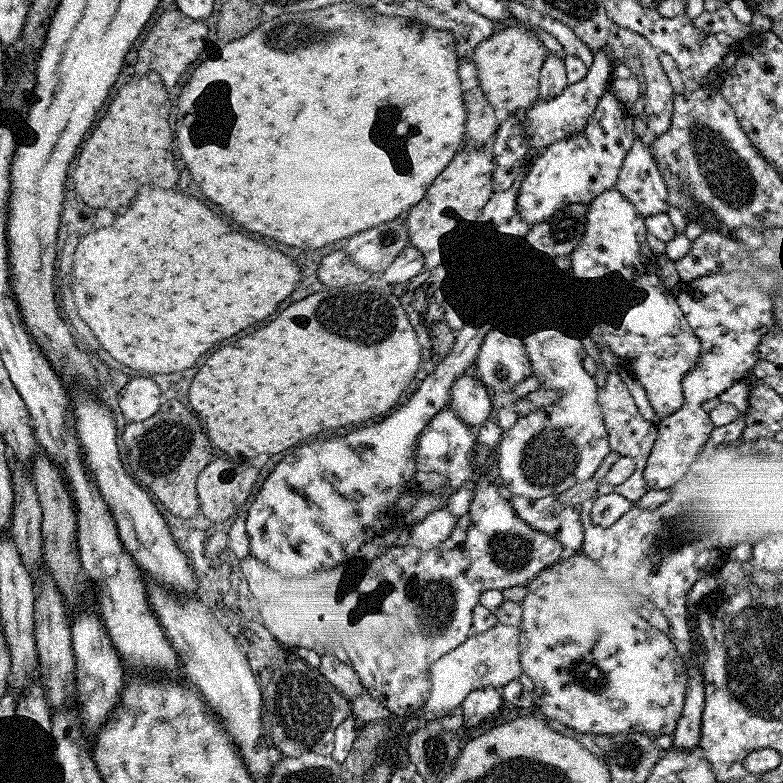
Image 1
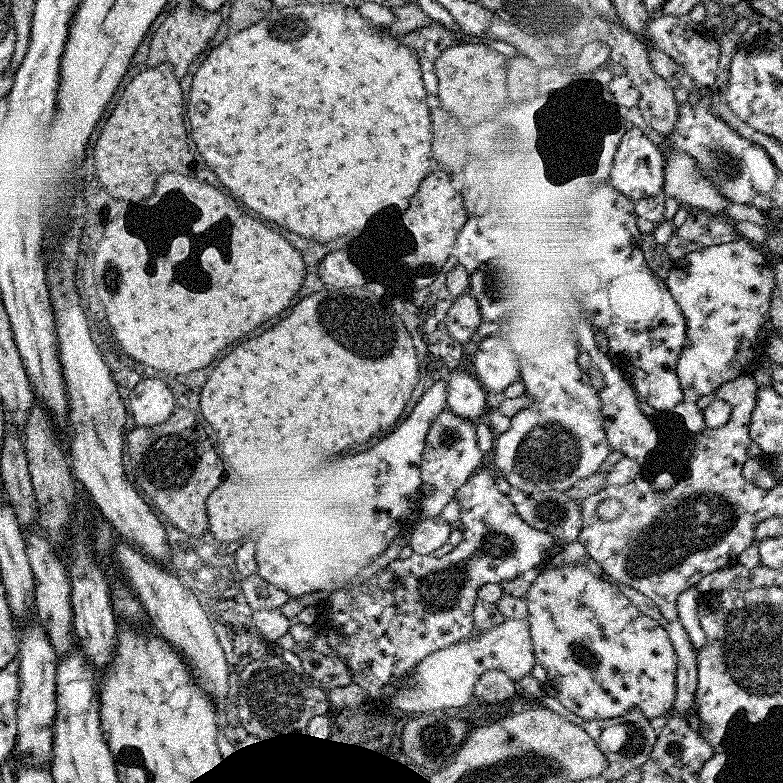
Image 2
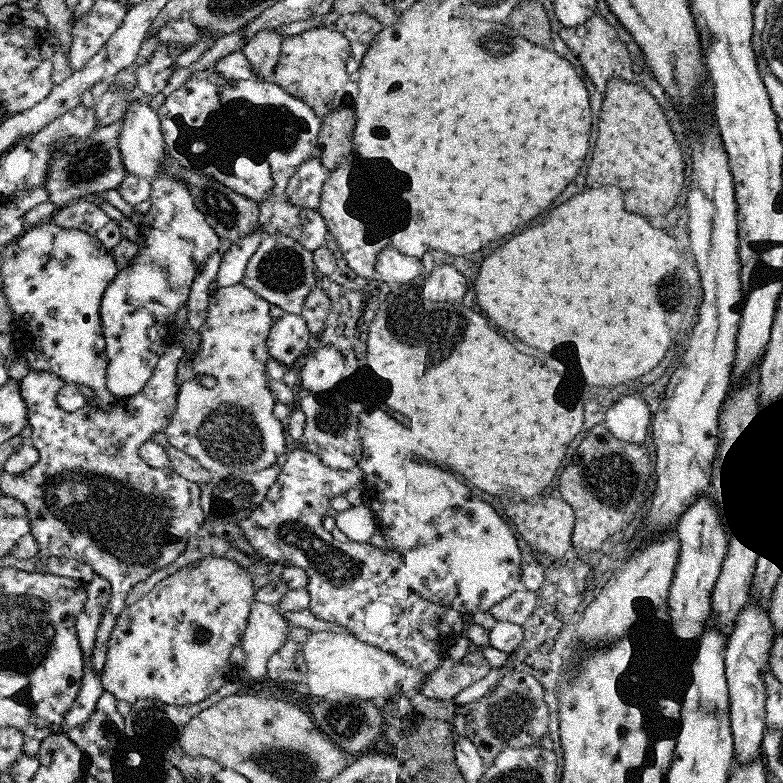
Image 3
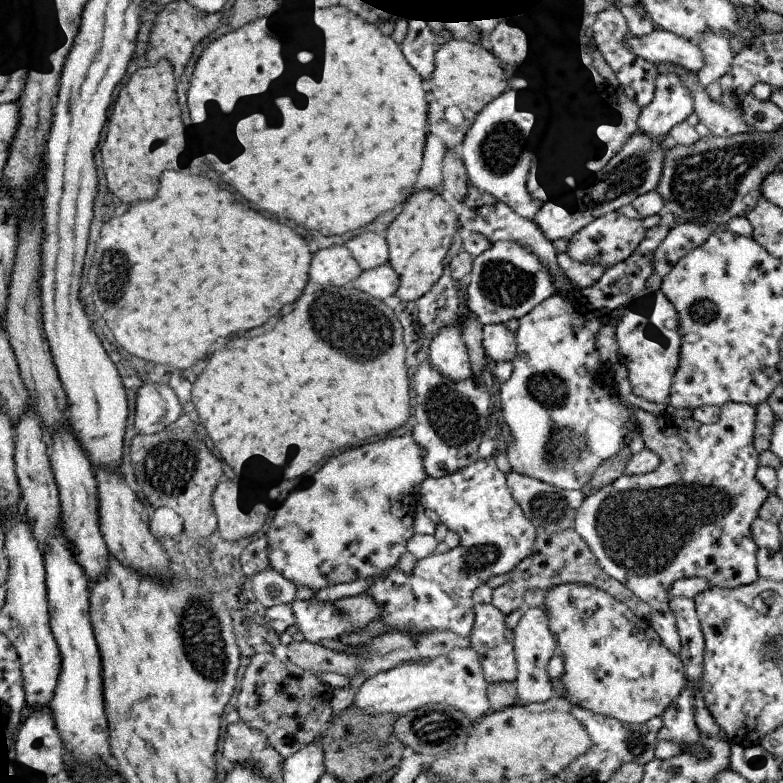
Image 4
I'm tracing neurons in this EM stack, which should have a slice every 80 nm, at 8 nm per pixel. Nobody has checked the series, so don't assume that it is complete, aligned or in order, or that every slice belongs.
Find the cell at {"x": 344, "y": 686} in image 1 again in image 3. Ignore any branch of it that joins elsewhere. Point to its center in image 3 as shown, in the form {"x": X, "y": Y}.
{"x": 443, "y": 683}

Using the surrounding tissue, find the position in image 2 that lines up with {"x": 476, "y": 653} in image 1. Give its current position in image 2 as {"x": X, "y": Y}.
{"x": 480, "y": 646}

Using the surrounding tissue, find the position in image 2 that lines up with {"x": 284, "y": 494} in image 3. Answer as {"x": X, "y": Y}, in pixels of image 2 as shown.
{"x": 499, "y": 509}

